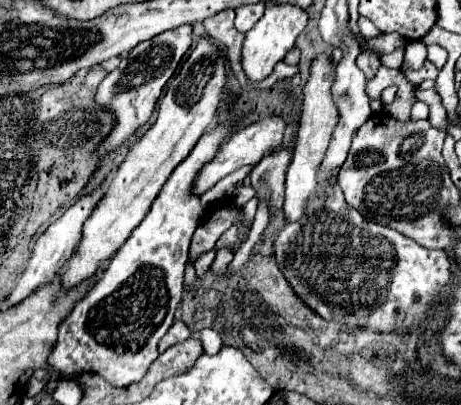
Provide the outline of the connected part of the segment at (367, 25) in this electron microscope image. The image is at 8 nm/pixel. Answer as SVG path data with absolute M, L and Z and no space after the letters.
M364 16L359 17L358 25L360 33L363 37L372 38L378 34L381 34L381 32L374 26L374 24Z

